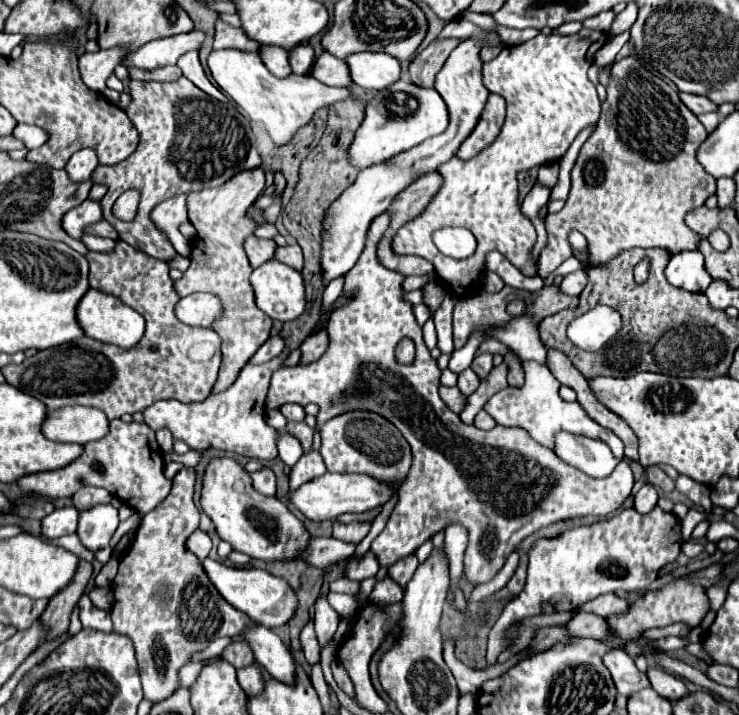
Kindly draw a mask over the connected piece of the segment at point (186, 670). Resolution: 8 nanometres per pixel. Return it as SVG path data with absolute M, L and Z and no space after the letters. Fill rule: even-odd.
M196 662L196 664L186 664L184 668L180 668L180 678L178 678L178 688L188 688L188 686L192 686L194 684L194 680L196 680L196 676L200 674L200 670L202 670L202 666L204 666L204 662Z

